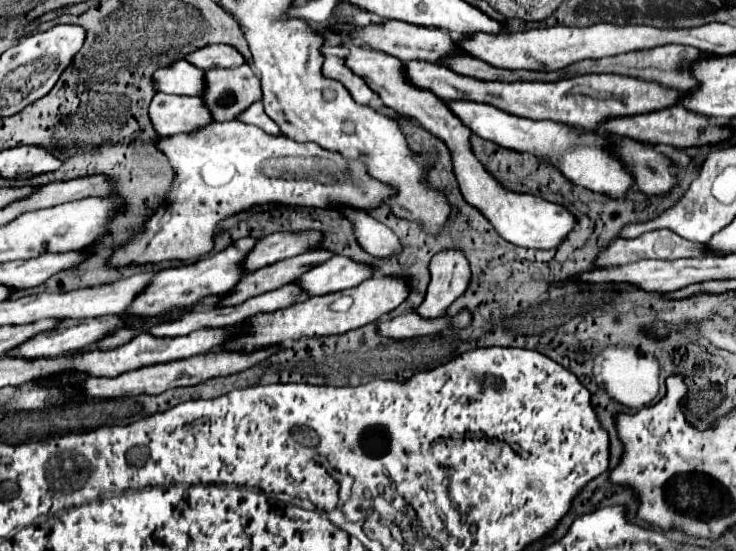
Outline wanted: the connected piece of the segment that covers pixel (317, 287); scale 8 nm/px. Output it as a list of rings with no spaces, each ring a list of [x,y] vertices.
[[[335,256],[321,266],[311,268],[303,278],[299,278],[299,286],[307,288],[309,296],[319,296],[327,292],[339,292],[353,286],[359,286],[367,278],[377,274],[375,266],[367,266],[347,256]]]

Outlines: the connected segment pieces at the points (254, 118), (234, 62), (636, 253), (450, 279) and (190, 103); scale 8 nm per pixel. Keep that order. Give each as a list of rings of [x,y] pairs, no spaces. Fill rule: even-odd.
[[[255,102],[251,104],[243,114],[239,114],[239,120],[245,122],[245,124],[253,124],[253,126],[259,126],[261,130],[265,130],[267,134],[273,134],[273,136],[281,136],[279,132],[279,126],[265,114],[263,110],[263,102]]]
[[[211,44],[205,48],[199,48],[187,56],[195,66],[201,66],[203,70],[211,68],[231,68],[245,64],[245,58],[229,44]]]
[[[651,230],[633,240],[625,240],[625,238],[615,240],[611,248],[599,254],[597,264],[599,266],[621,266],[621,264],[639,262],[643,258],[677,260],[677,258],[695,256],[695,254],[711,254],[711,250],[707,244],[687,242],[685,238],[677,236],[671,230]]]
[[[447,248],[433,256],[431,264],[431,282],[427,296],[419,306],[419,314],[425,316],[443,316],[451,302],[461,296],[469,284],[471,268],[463,250]]]
[[[157,92],[149,106],[151,122],[155,122],[155,130],[161,136],[173,134],[191,134],[205,126],[215,124],[211,110],[205,106],[199,96],[175,96]]]

